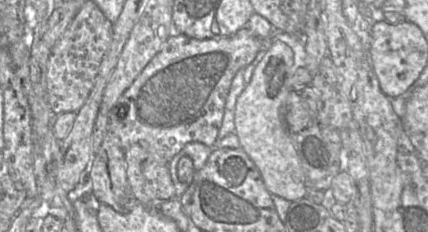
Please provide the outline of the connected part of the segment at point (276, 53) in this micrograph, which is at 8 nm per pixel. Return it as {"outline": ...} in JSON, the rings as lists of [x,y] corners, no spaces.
{"outline":[[[273,31],[250,82],[237,98],[234,112],[234,133],[239,138],[241,149],[258,168],[268,192],[289,202],[305,198],[307,192],[299,156],[282,120],[295,70],[292,48],[275,38]]]}

